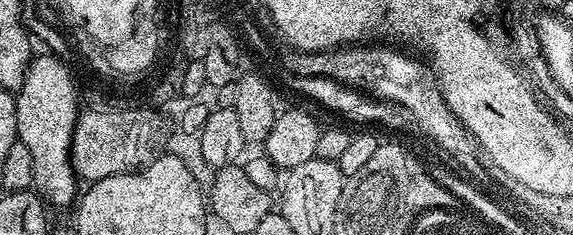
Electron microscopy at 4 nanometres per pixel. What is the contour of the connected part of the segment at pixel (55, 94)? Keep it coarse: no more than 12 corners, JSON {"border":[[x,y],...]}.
{"border":[[38,54],[17,96],[17,137],[50,208],[79,199],[79,104],[65,65]]}

